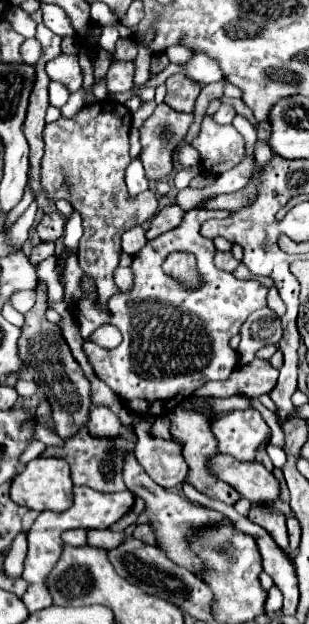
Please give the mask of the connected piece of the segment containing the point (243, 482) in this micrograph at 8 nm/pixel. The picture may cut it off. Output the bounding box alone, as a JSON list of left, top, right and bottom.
[208,452,278,515]

